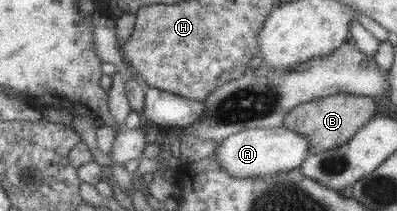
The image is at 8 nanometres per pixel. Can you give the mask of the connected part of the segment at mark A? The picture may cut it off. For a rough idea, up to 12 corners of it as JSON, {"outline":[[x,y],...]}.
{"outline":[[280,128],[230,135],[213,156],[236,179],[276,175],[307,156]]}

